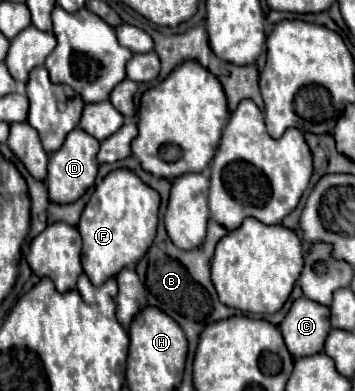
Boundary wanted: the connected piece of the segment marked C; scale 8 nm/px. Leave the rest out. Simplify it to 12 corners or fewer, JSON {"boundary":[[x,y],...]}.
{"boundary":[[303,296],[279,330],[295,358],[323,350],[329,308]]}

